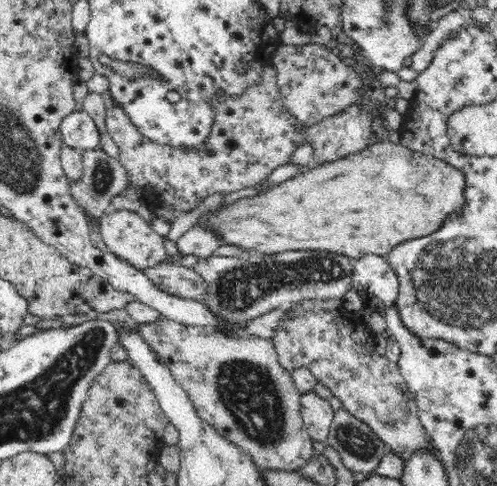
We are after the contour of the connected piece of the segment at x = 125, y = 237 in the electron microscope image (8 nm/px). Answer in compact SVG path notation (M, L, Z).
M112 210L99 218L99 232L107 246L120 259L143 271L166 261L164 237L160 236L138 213L128 210Z

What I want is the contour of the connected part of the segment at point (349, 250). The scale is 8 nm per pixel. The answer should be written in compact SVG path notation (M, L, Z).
M382 142L372 143L367 151L354 152L351 155L345 156L338 160L318 164L312 164L307 170L291 179L287 179L285 182L280 183L277 186L266 188L258 195L248 196L233 201L232 203L222 204L217 208L211 208L198 218L196 225L204 227L204 229L210 229L210 231L216 233L220 237L220 241L223 244L234 245L244 250L243 252L256 252L263 255L273 255L286 251L293 250L320 250L326 252L335 252L349 258L359 259L361 256L367 254L376 254L386 257L388 252L395 246L406 240L414 240L421 236L428 236L432 232L436 232L444 218L447 218L448 214L452 212L460 211L466 199L464 199L464 173L460 169L452 167L452 165L444 162L443 160L425 155L414 150L410 150L406 145L402 143Z

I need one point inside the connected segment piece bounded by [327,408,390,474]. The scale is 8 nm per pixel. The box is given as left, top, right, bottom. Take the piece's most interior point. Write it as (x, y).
(360, 449)

